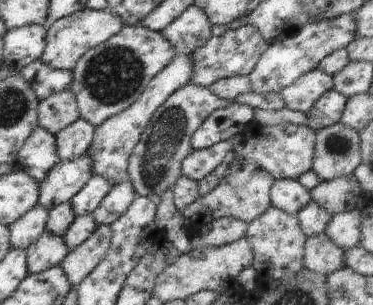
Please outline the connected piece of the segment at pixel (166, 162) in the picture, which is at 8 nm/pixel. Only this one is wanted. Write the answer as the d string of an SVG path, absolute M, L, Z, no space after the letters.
M187 83L171 94L147 122L141 140L129 157L129 181L136 194L147 198L163 194L181 176L181 163L193 150L191 137L195 131L212 112L233 105L237 105L235 99L219 98L208 88L195 84Z

